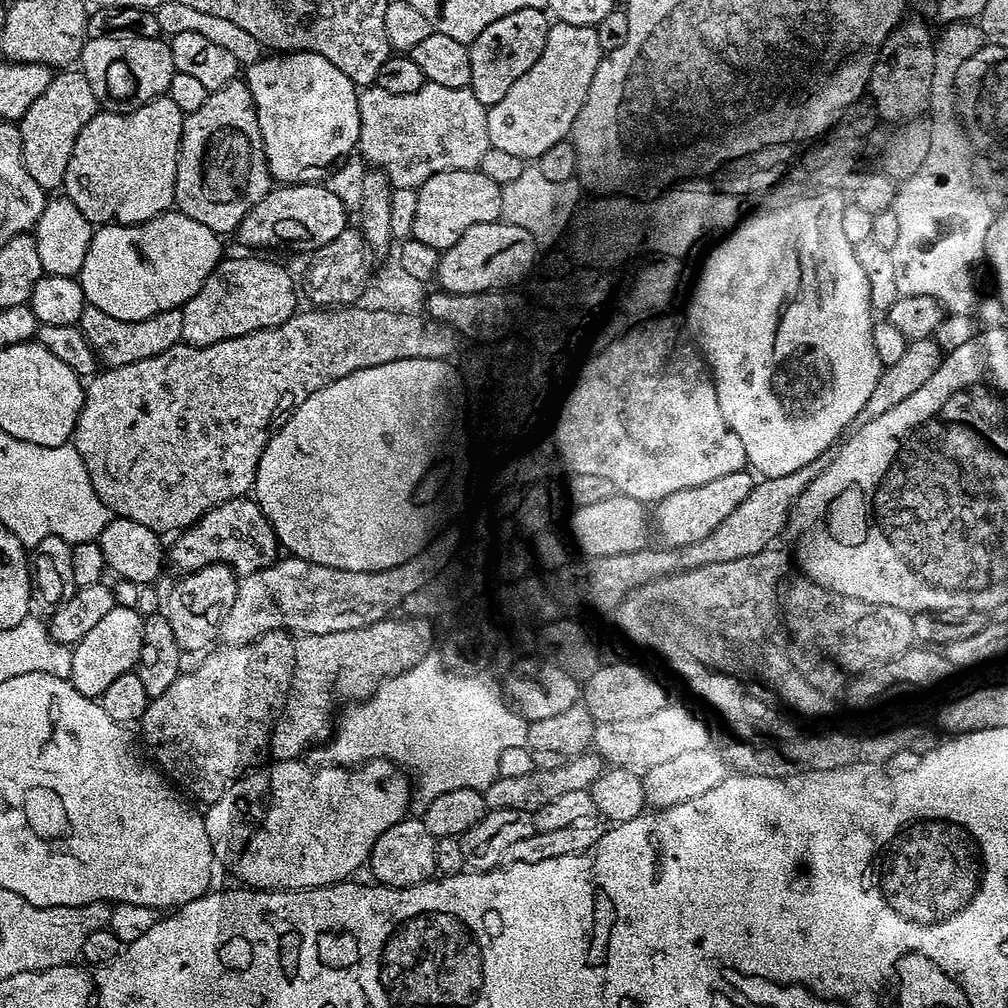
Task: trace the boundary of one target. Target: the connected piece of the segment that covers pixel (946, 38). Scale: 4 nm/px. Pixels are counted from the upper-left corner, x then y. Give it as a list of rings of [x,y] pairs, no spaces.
[[[955,22],[949,23],[944,29],[945,32],[939,33],[936,40],[936,53],[934,54],[934,78],[930,78],[930,98],[928,99],[927,111],[930,113],[932,129],[930,130],[930,151],[926,154],[922,167],[918,170],[918,174],[914,174],[914,178],[901,183],[896,189],[896,200],[892,203],[892,212],[898,214],[898,242],[892,250],[894,258],[894,266],[898,270],[898,290],[902,296],[925,296],[926,298],[934,298],[949,313],[952,312],[956,316],[968,316],[980,304],[980,296],[976,293],[976,267],[982,264],[984,260],[984,247],[986,246],[986,230],[990,230],[990,222],[993,213],[990,206],[986,202],[984,192],[978,187],[977,183],[972,180],[972,161],[973,157],[968,156],[970,153],[970,145],[966,139],[966,134],[962,129],[962,125],[956,115],[956,75],[962,66],[962,62],[966,62],[966,58],[970,58],[986,43],[984,32],[980,29],[979,23],[976,22]]]

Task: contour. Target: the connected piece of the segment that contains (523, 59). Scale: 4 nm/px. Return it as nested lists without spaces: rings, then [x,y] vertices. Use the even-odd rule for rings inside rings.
[[[544,8],[514,10],[510,14],[502,14],[502,18],[494,18],[494,22],[485,26],[468,45],[470,54],[468,87],[472,89],[474,98],[478,98],[478,102],[486,106],[493,104],[506,91],[509,84],[514,83],[530,67],[544,45],[544,33],[549,27],[550,20]]]

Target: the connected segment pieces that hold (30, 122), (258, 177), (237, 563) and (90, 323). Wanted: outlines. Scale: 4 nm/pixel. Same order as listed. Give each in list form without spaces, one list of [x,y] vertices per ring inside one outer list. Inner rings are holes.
[[[60,70],[53,75],[50,86],[34,98],[30,110],[18,121],[20,129],[20,153],[26,166],[26,174],[45,190],[59,189],[66,178],[66,166],[70,154],[74,154],[74,142],[86,122],[94,118],[98,101],[90,82],[79,70]]]
[[[237,78],[209,92],[206,102],[202,102],[198,110],[185,115],[174,178],[174,204],[182,214],[194,218],[194,222],[202,222],[202,226],[210,226],[210,230],[218,234],[231,233],[250,206],[257,204],[268,193],[269,187],[270,177],[268,165],[264,163],[264,143],[260,140],[256,107],[247,79]]]
[[[243,496],[214,506],[173,540],[176,541],[172,549],[167,549],[166,560],[168,564],[172,563],[176,574],[197,572],[211,564],[225,564],[237,577],[242,577],[270,566],[278,559],[278,541],[274,530],[255,499]]]
[[[85,306],[78,327],[92,347],[97,361],[104,368],[117,368],[130,362],[138,362],[142,358],[150,358],[154,354],[162,354],[162,350],[170,350],[170,346],[181,343],[182,314],[180,308],[171,308],[150,318],[126,322],[110,318],[110,314],[102,314],[102,310],[97,308]]]

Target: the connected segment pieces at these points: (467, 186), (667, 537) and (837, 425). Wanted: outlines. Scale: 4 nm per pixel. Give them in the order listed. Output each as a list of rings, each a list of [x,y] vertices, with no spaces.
[[[451,168],[434,173],[416,189],[411,239],[443,250],[449,248],[472,224],[500,220],[500,190],[501,185],[495,184],[475,168]]]
[[[745,470],[726,474],[723,478],[714,478],[714,482],[706,482],[706,486],[690,486],[686,490],[678,490],[678,494],[670,494],[655,501],[654,524],[660,527],[660,536],[664,539],[661,541],[668,546],[702,542],[706,534],[718,530],[718,526],[722,526],[722,522],[745,501],[753,483],[753,473]]]
[[[823,190],[812,195],[816,196],[804,196],[776,214],[768,214],[756,221],[745,219],[723,238],[717,239],[720,241],[709,250],[708,257],[700,268],[700,277],[697,280],[695,277],[694,280],[696,290],[692,298],[692,324],[696,327],[698,347],[716,382],[722,418],[726,418],[730,430],[738,434],[738,438],[742,438],[742,446],[746,449],[748,459],[747,467],[761,477],[782,478],[782,474],[794,474],[794,470],[802,470],[802,466],[810,466],[810,462],[825,455],[829,451],[827,448],[832,443],[835,445],[852,428],[854,417],[858,415],[858,410],[862,410],[862,406],[866,406],[882,371],[880,359],[874,350],[874,313],[870,302],[870,282],[866,282],[866,274],[862,266],[858,266],[856,245],[846,239],[846,230],[842,226],[845,197],[842,198],[840,192]]]

